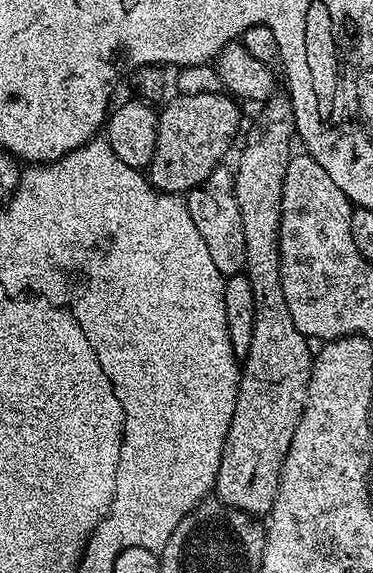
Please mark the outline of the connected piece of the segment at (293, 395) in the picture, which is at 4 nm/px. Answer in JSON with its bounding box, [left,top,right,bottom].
[214,92,314,516]

